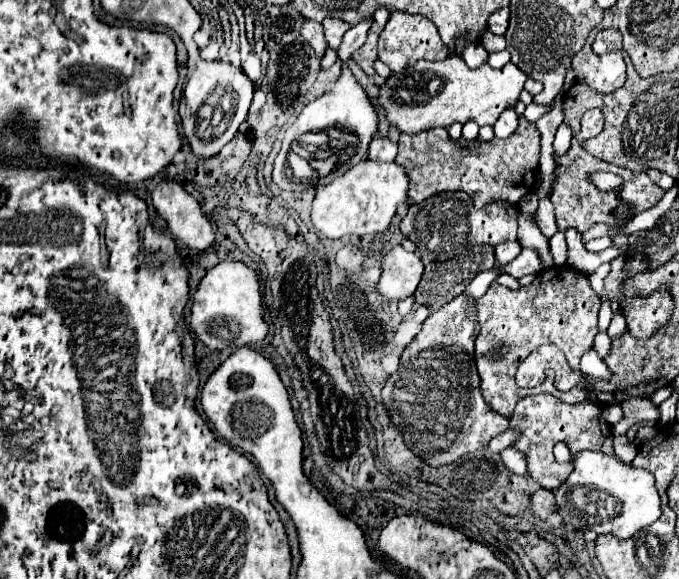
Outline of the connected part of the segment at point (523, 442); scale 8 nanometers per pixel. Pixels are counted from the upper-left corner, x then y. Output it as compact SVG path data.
M539 394L539 396L527 396L519 400L513 416L511 416L511 428L519 430L519 438L513 444L513 448L521 450L527 454L527 464L529 464L529 476L547 490L557 490L569 472L573 470L573 460L567 464L555 462L553 448L559 442L565 442L567 448L577 456L583 450L601 450L605 438L611 436L611 426L605 424L601 416L601 408L593 402L579 402L579 404L565 404L557 400L551 394Z

